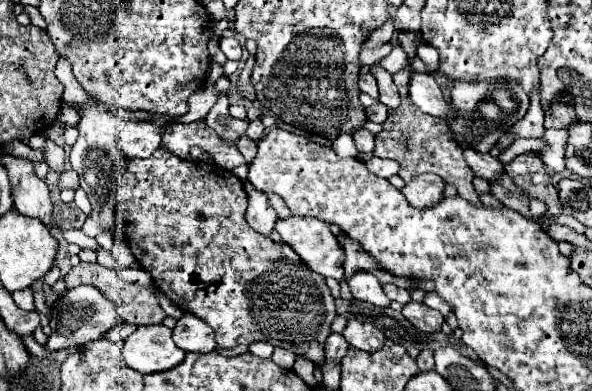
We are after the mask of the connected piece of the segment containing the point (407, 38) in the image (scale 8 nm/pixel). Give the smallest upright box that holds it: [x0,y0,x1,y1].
[398,31,418,55]

